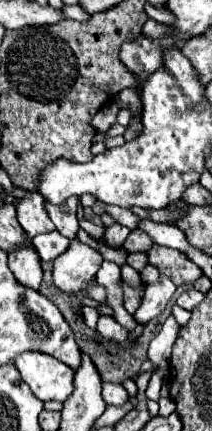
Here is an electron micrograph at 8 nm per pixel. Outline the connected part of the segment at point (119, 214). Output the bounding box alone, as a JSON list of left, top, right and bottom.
[105,205,139,229]

